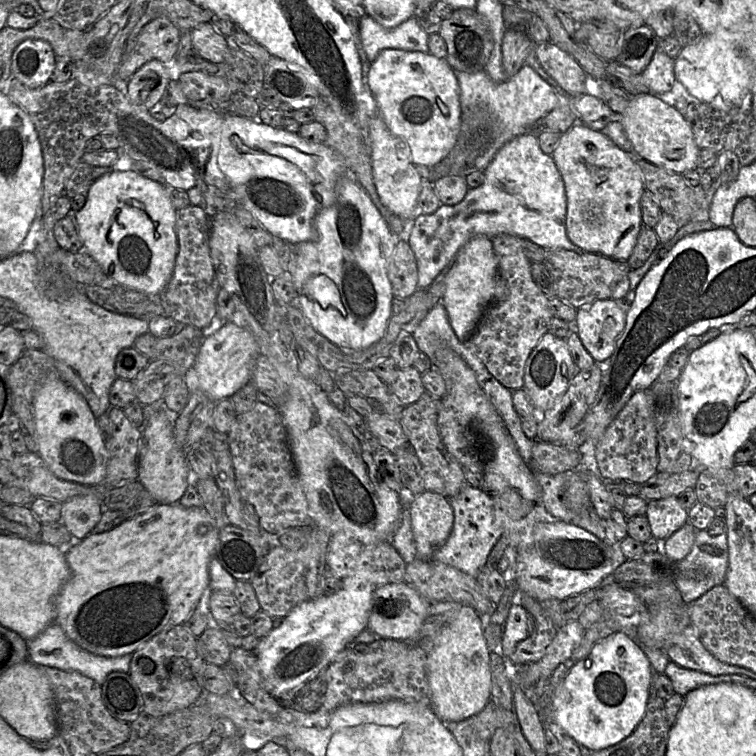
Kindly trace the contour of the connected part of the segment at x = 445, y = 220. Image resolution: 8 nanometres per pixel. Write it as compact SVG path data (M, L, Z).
M534 134L519 135L505 143L484 169L483 183L468 189L466 195L456 205L441 204L432 214L419 214L414 220L409 238L418 271L418 288L428 288L447 265L454 260L460 249L475 236L493 238L500 233L509 233L533 241L544 249L566 249L573 252L586 252L572 243L567 236L567 198L565 185L552 155L540 148Z

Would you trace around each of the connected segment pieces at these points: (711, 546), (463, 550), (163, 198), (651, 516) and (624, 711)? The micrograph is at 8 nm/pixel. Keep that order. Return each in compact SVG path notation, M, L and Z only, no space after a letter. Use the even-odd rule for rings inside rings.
M696 530L691 550L679 561L679 573L675 583L684 604L689 605L712 587L724 584L728 569L728 557L726 532L718 536L710 536L704 530Z
M465 482L460 492L450 501L454 513L453 528L447 541L437 549L433 557L475 577L485 567L492 549L502 536L502 525L491 496L481 488Z
M114 169L113 171L109 172L109 173L106 173L100 177L98 177L97 179L95 179L90 188L89 188L89 191L88 191L88 194L87 194L87 201L86 201L86 204L84 205L84 207L79 210L79 211L76 211L76 212L71 212L70 214L73 214L74 216L74 220L76 222L76 225L77 225L77 231L78 231L78 235L79 235L79 238L81 239L81 243L84 247L84 249L86 250L86 252L88 254L90 254L98 263L99 265L103 268L103 270L106 272L106 274L116 283L116 284L119 284L119 285L123 285L123 286L126 286L126 287L129 287L129 288L132 288L132 289L135 289L135 290L138 290L138 291L141 291L149 296L158 296L158 294L165 288L165 286L168 284L168 282L170 281L171 277L172 277L172 274L173 274L173 270L174 270L174 266L175 266L175 260L176 260L176 256L177 256L177 253L178 253L178 239L177 239L177 233L176 233L176 230L175 230L175 220L176 220L176 209L174 208L171 200L170 200L170 195L169 195L169 188L174 188L174 187L167 187L165 184L161 184L159 182L156 182L154 180L151 180L135 171L132 171L132 170L118 170L118 169Z
M678 497L648 501L645 515L652 536L660 540L669 538L688 522L688 511L680 504Z
M625 631L611 634L596 642L555 690L553 723L591 752L611 747L628 737L643 718L651 679L651 663L638 642Z

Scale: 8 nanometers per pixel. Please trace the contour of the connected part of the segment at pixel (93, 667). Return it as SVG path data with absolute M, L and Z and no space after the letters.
M56 623L50 624L28 643L28 660L34 664L64 671L76 671L93 679L100 685L111 672L123 672L128 674L131 655L132 654L119 657L104 657L90 653L71 641L64 630Z

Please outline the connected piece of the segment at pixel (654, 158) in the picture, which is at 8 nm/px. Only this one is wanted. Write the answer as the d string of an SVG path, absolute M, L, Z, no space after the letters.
M650 92L631 96L628 107L618 116L637 156L677 174L698 168L700 148L684 114L669 101L669 97Z

